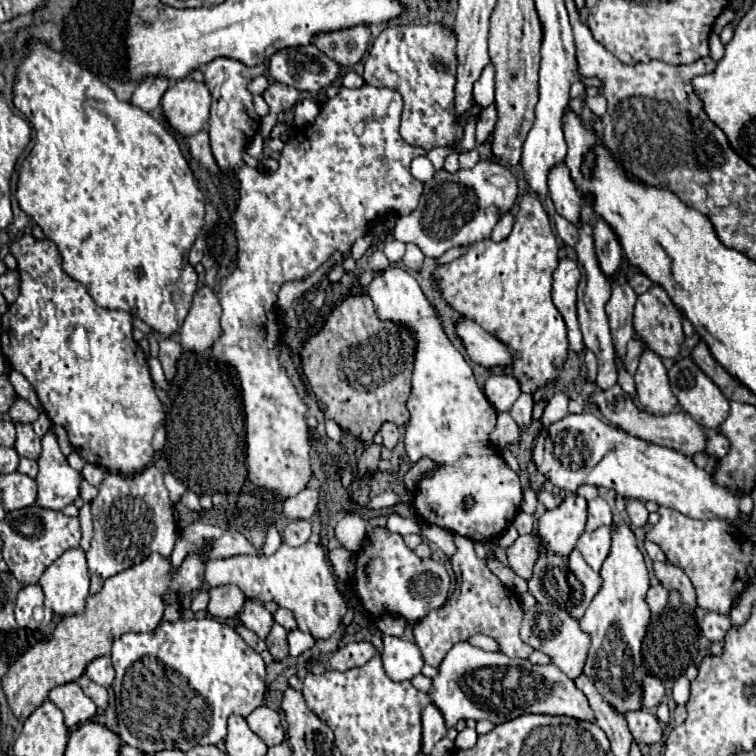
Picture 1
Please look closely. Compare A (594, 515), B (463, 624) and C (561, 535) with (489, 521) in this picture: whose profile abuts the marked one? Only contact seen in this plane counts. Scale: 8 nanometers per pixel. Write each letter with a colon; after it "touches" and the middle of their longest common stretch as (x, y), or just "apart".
A: apart
B: touches (464, 536)
C: apart

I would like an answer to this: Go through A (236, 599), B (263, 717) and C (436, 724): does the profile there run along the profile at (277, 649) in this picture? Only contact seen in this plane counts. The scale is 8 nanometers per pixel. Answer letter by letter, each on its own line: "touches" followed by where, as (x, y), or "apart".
A: apart
B: apart
C: apart

